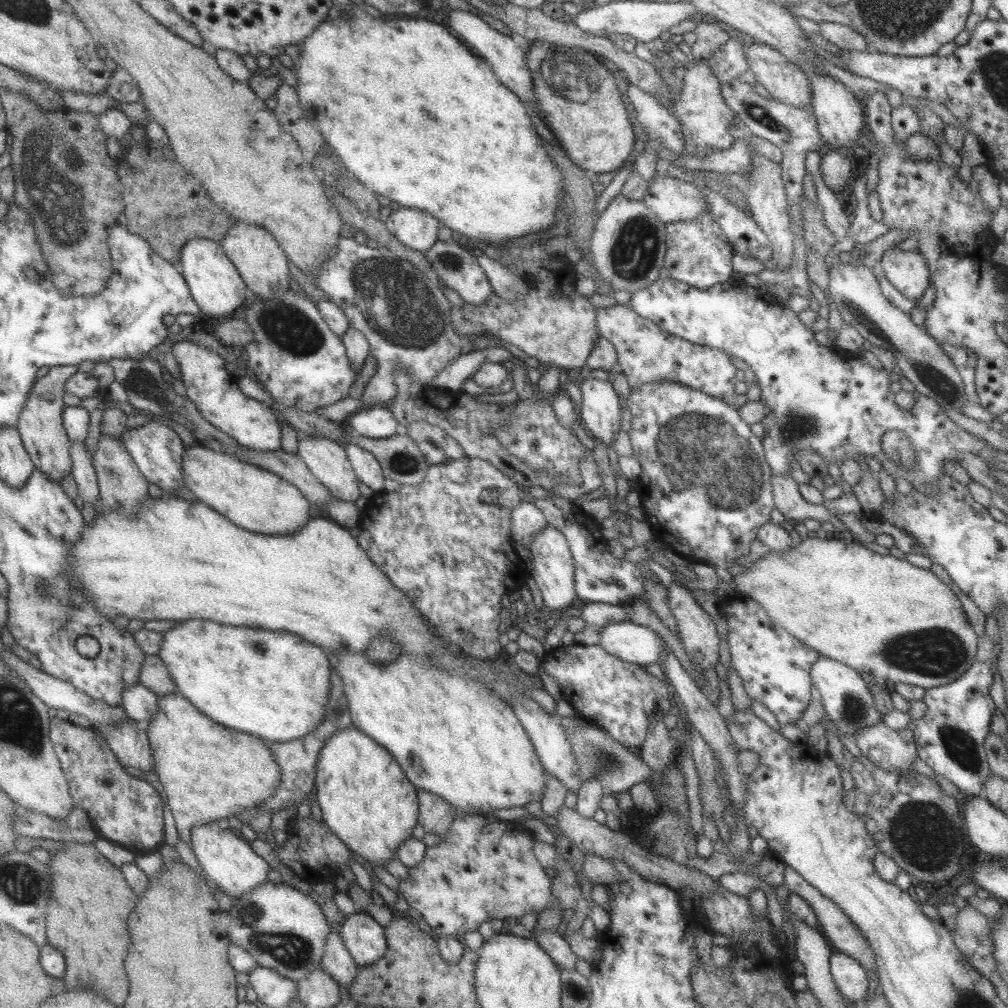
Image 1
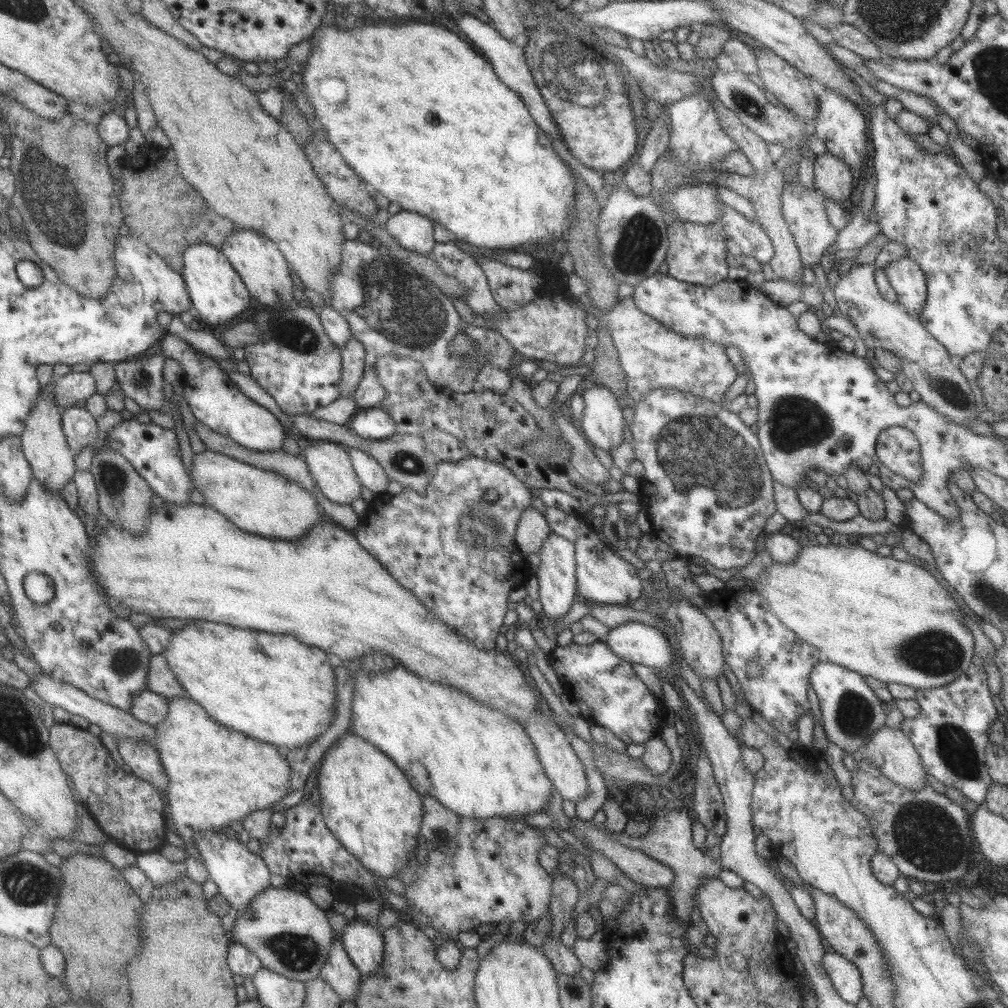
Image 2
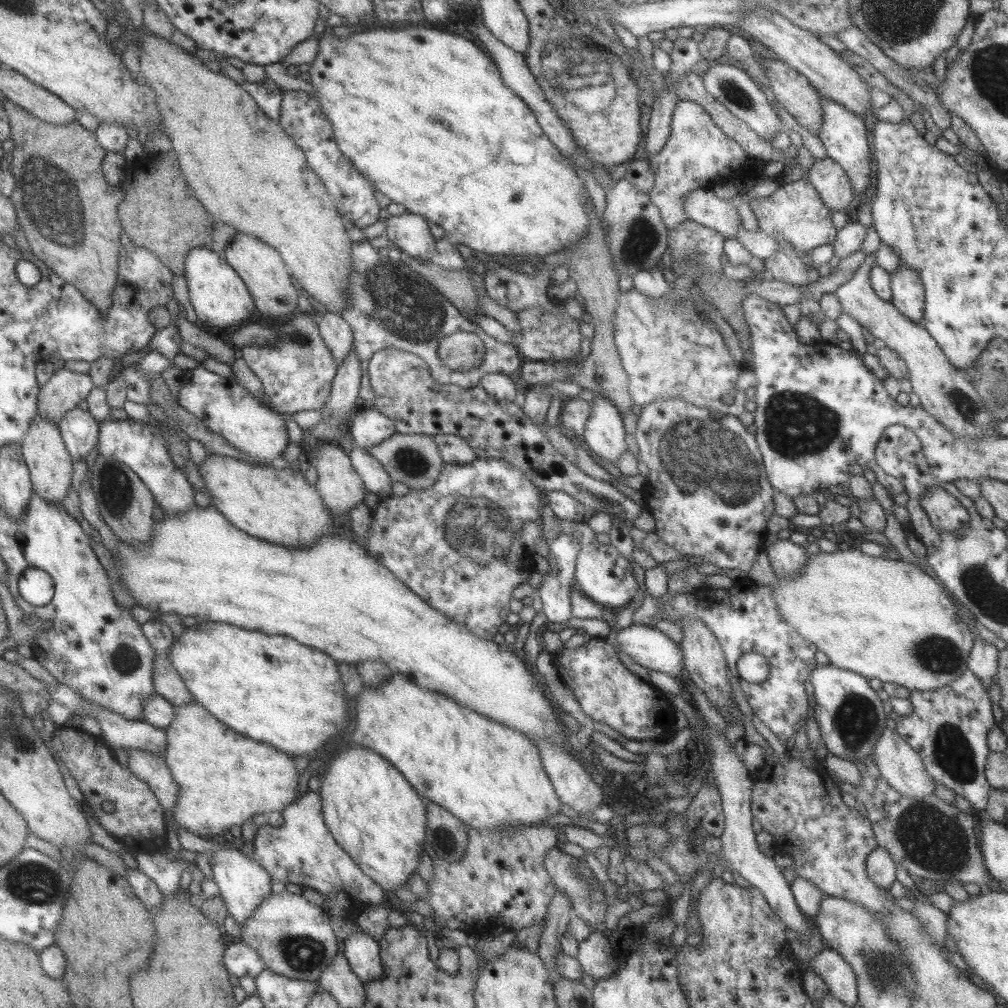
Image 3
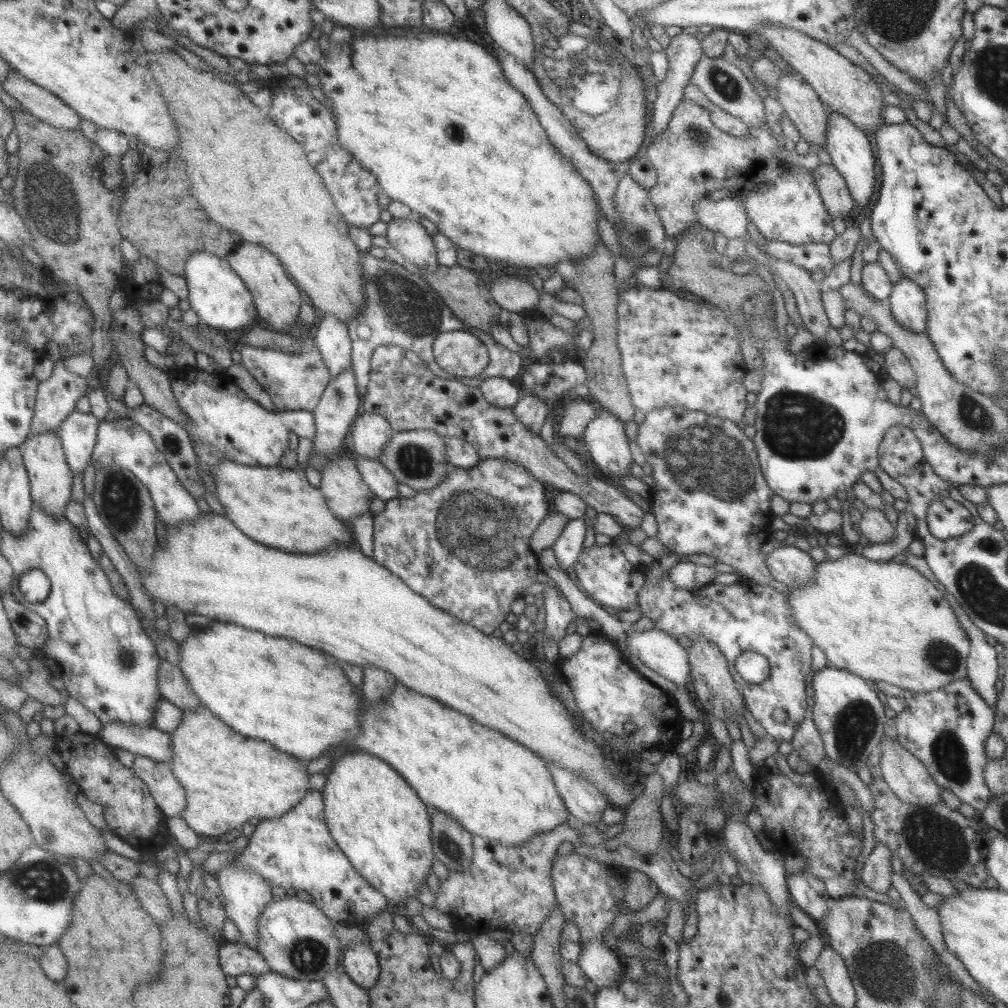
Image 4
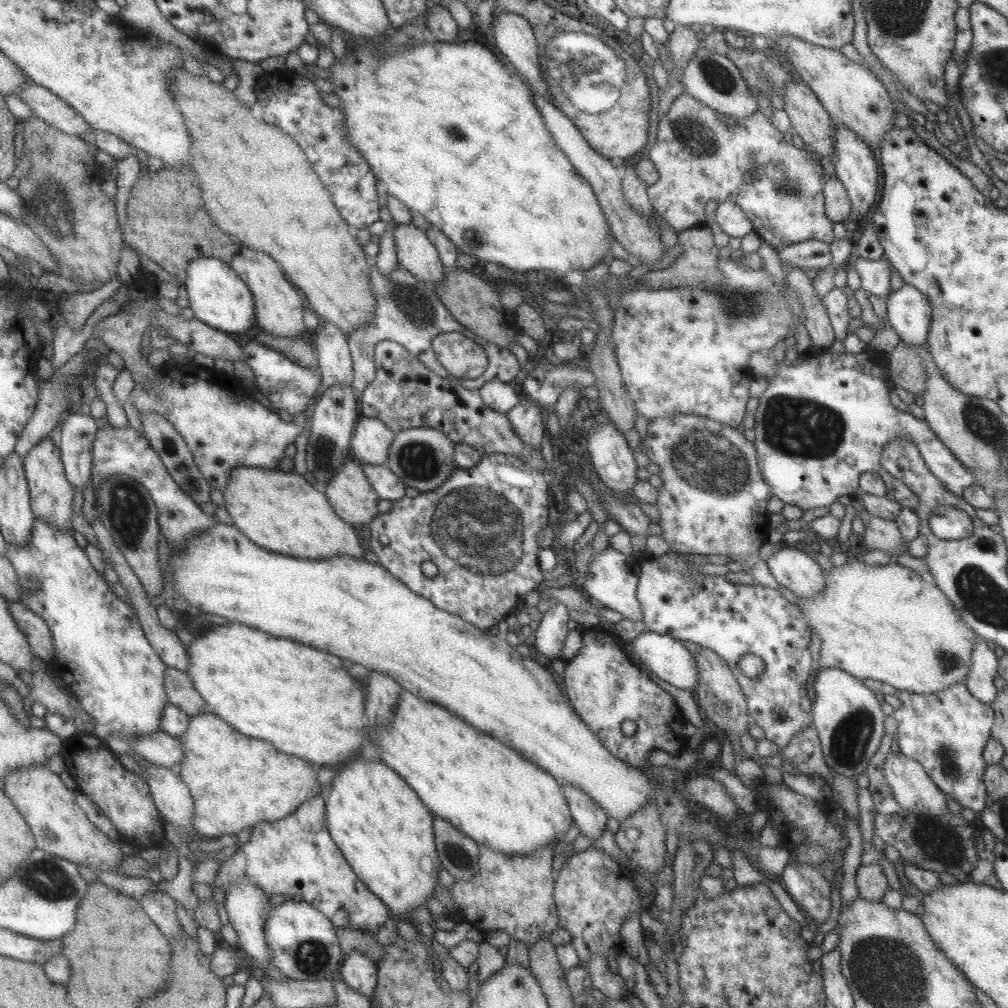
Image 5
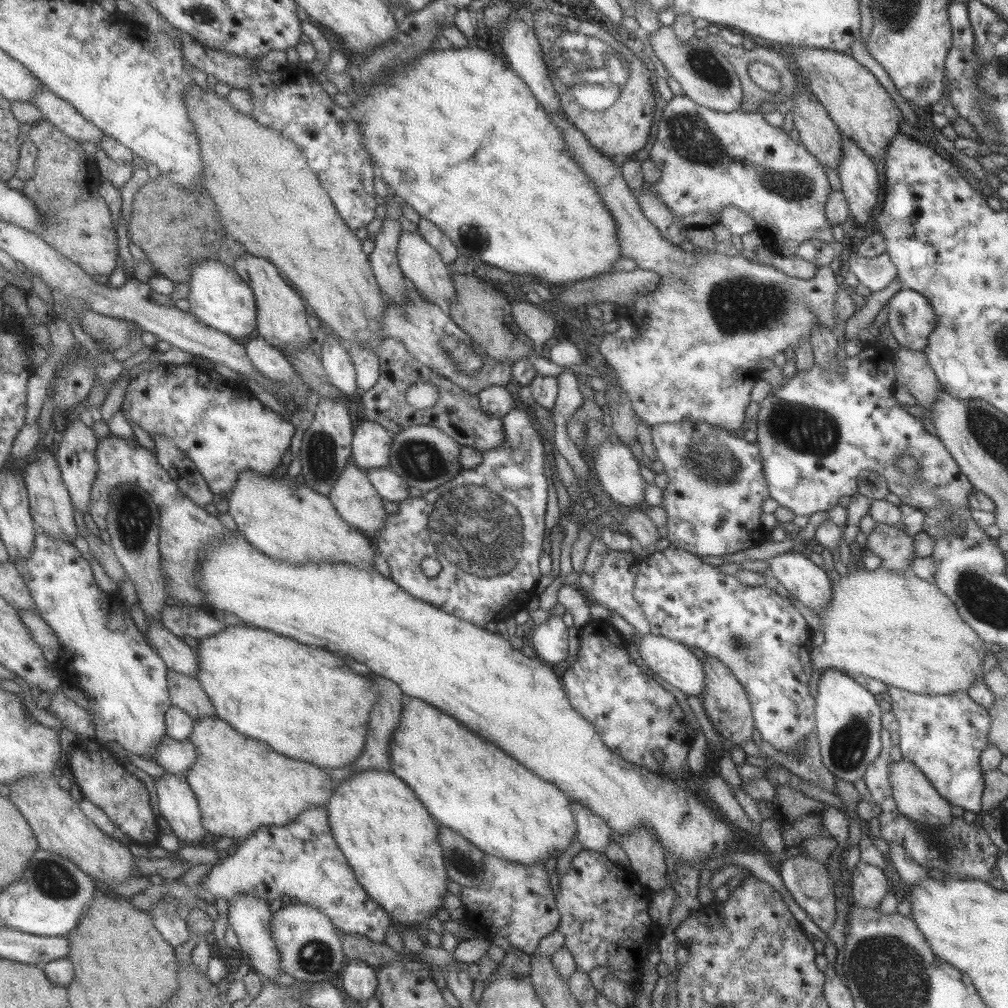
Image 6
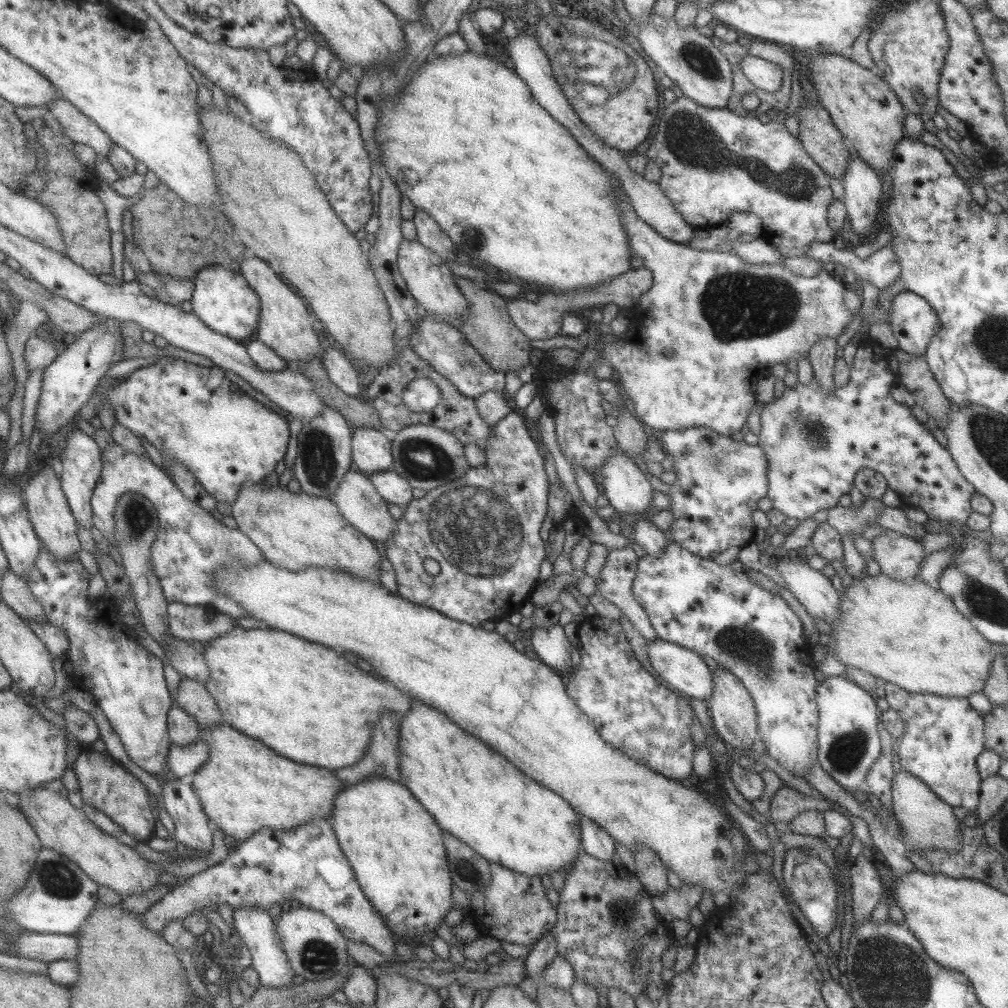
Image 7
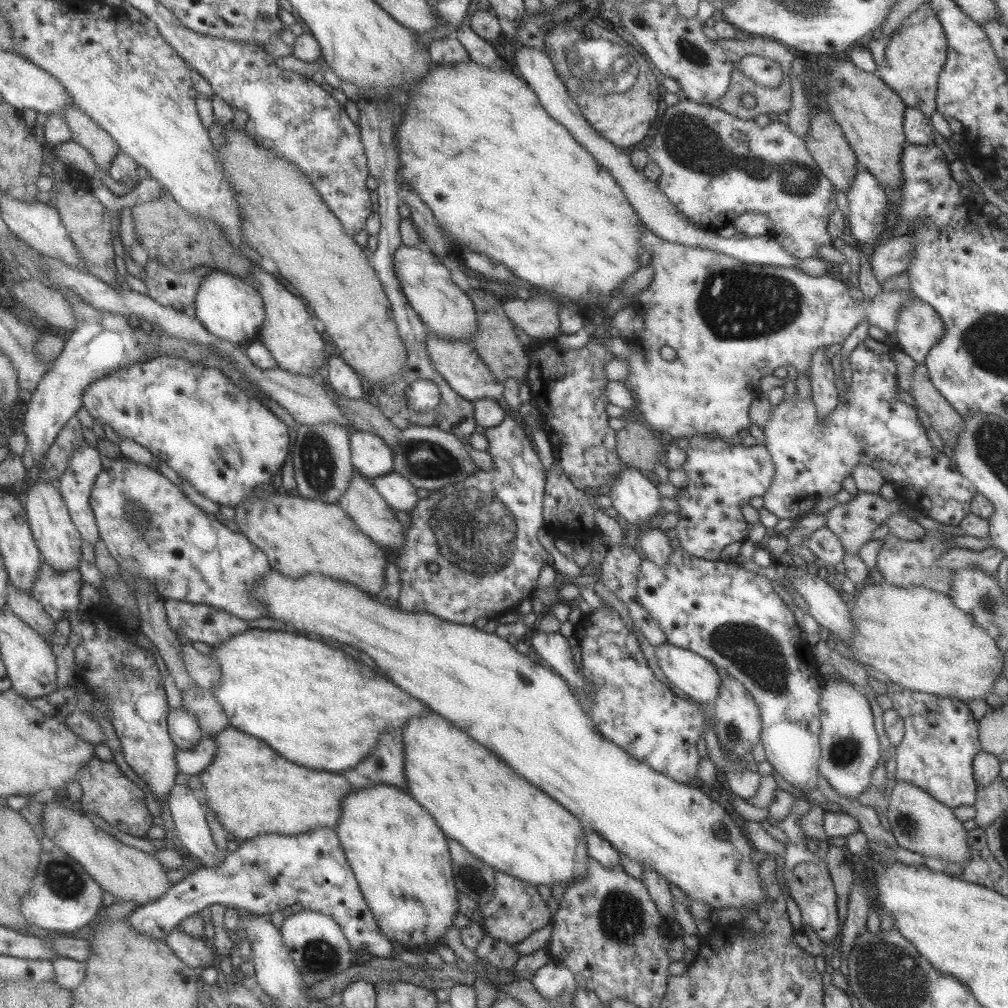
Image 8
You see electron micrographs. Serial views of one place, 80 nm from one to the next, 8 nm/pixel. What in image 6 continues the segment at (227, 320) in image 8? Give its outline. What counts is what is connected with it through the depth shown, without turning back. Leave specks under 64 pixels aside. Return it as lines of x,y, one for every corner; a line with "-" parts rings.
205,259
194,264
188,280
189,312
199,322
233,338
243,338
256,329
256,302
249,285
229,267
218,260

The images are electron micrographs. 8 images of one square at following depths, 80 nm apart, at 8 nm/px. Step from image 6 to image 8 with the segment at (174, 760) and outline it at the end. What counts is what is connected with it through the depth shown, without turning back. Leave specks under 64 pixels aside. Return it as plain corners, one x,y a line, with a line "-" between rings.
202,736
193,749
176,748
175,762
178,772
199,775
211,764
216,748
213,736

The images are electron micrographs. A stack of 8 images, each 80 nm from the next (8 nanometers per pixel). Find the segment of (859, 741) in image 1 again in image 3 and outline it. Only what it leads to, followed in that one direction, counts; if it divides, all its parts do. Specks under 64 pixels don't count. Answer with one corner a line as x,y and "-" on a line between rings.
891,725
884,729
881,736
875,743
871,758
875,761
878,771
887,784
893,789
899,791
901,796
910,796
911,798
930,798
933,795
935,783
927,774
921,757
893,730

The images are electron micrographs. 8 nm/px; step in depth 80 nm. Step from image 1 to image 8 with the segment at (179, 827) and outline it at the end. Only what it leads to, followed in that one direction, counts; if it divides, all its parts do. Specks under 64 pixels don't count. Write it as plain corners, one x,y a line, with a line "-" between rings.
231,726
213,735
213,738
217,745
213,760
198,775
201,791
206,798
208,807
221,821
223,828
238,841
249,840
259,834
297,836
323,827
335,830
341,812
341,799
353,789
342,774
311,770
293,764
279,756
262,740

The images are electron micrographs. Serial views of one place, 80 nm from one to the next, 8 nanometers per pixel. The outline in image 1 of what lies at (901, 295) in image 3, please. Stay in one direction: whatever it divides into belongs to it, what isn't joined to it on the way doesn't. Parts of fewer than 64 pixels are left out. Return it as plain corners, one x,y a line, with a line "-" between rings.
886,250
880,258
885,278
909,301
917,304
930,284
925,259
916,251

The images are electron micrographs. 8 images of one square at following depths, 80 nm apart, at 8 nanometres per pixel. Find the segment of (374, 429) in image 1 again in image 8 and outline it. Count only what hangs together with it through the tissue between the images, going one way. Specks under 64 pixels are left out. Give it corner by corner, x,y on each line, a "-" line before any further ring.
355,430
349,445
350,462
358,475
373,480
393,471
392,450
379,437

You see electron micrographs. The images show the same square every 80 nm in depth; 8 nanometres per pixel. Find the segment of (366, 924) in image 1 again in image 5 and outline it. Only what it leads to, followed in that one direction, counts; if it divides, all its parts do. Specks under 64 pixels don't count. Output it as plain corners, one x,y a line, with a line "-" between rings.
357,951
344,956
341,966
338,968
340,980
343,980
355,992
369,999
372,998
377,973
376,963

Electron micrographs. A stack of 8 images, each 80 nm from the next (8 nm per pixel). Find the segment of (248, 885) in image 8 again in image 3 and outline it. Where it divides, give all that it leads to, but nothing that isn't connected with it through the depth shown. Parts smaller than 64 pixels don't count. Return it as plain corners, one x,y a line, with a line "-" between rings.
307,790
282,810
283,824
273,827
267,822
256,828
251,841
251,850
245,847
248,857
253,862
260,864
273,882
283,882
284,885
294,884
302,889
310,888
317,891
323,897
323,913
329,917
353,917
365,907
385,904
383,890
365,876
357,864
351,860
351,857
333,840
325,826
321,807
320,794

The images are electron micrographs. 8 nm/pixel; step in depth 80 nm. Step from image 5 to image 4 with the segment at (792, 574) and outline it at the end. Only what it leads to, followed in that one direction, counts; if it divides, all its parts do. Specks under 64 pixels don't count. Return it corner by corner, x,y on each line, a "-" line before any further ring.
775,546
764,559
773,579
787,588
799,588
812,582
815,562
795,546

